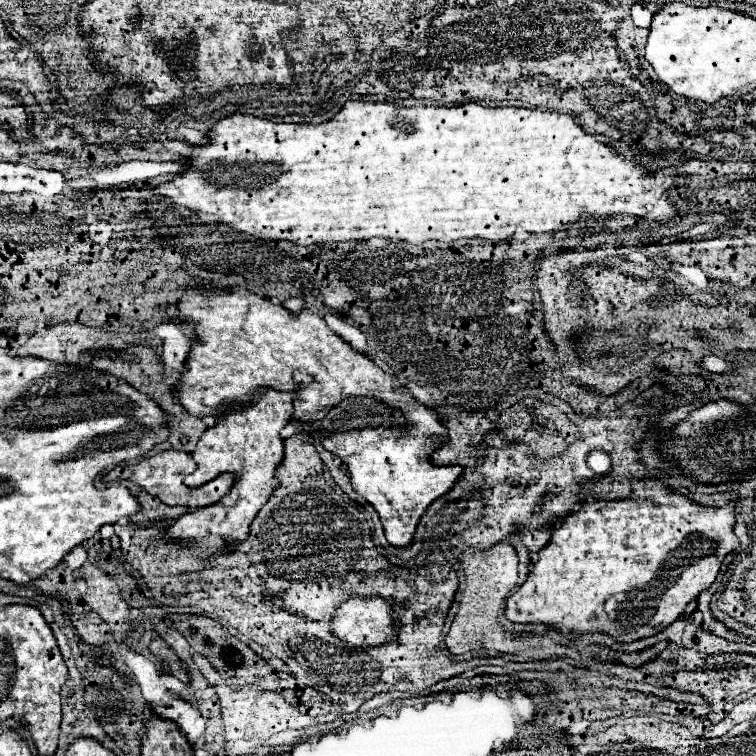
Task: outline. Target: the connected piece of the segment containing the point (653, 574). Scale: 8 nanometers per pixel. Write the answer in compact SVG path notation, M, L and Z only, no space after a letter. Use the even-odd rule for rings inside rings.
M634 480L634 496L626 500L612 500L612 502L592 502L592 504L582 504L582 510L570 514L564 524L552 534L552 540L548 546L544 546L538 552L538 562L532 568L532 574L528 574L528 580L508 598L506 612L504 616L510 622L520 622L520 624L544 624L548 628L554 628L558 632L574 632L574 634L590 634L590 632L604 632L612 636L614 640L628 644L640 638L654 636L662 632L666 626L676 622L682 614L688 602L692 602L700 592L708 590L710 584L716 580L720 564L726 554L734 552L740 548L740 542L736 534L732 532L734 528L734 502L726 504L724 508L712 508L712 506L700 506L680 494L674 494L670 488L662 486L658 480Z

